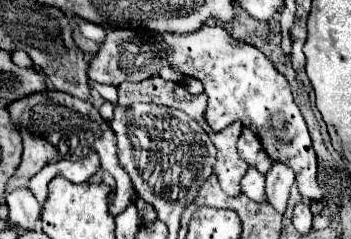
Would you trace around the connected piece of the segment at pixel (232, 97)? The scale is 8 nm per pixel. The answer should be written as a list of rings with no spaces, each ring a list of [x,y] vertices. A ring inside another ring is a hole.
[[[203,24],[193,34],[153,34],[153,30],[109,30],[105,42],[89,62],[89,78],[101,84],[117,86],[125,82],[143,82],[159,74],[163,66],[177,70],[187,78],[197,78],[207,94],[205,122],[209,126],[227,126],[235,120],[243,122],[257,134],[273,162],[285,162],[293,168],[299,194],[305,200],[321,200],[323,192],[317,184],[317,162],[311,146],[307,124],[293,102],[289,82],[279,74],[273,62],[253,44],[235,40],[223,26]]]

